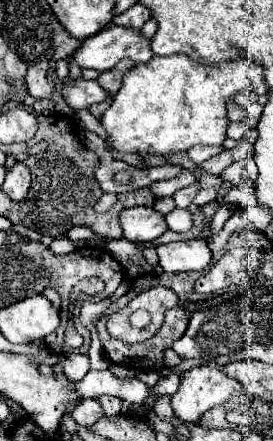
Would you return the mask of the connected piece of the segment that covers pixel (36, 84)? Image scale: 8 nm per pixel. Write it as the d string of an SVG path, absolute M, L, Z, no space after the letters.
M37 63L25 75L25 83L29 87L29 95L35 97L35 99L51 99L51 95L55 91L55 87L51 83L47 83L47 79L45 79L47 69L49 69L47 63Z

